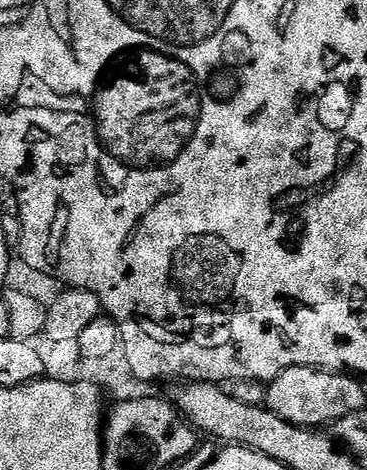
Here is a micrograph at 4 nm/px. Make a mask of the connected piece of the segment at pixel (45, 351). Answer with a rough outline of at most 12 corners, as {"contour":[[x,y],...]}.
{"contour":[[30,338],[44,375],[91,382],[118,401],[156,398],[154,381],[136,379],[117,348],[81,358],[78,341]]}

